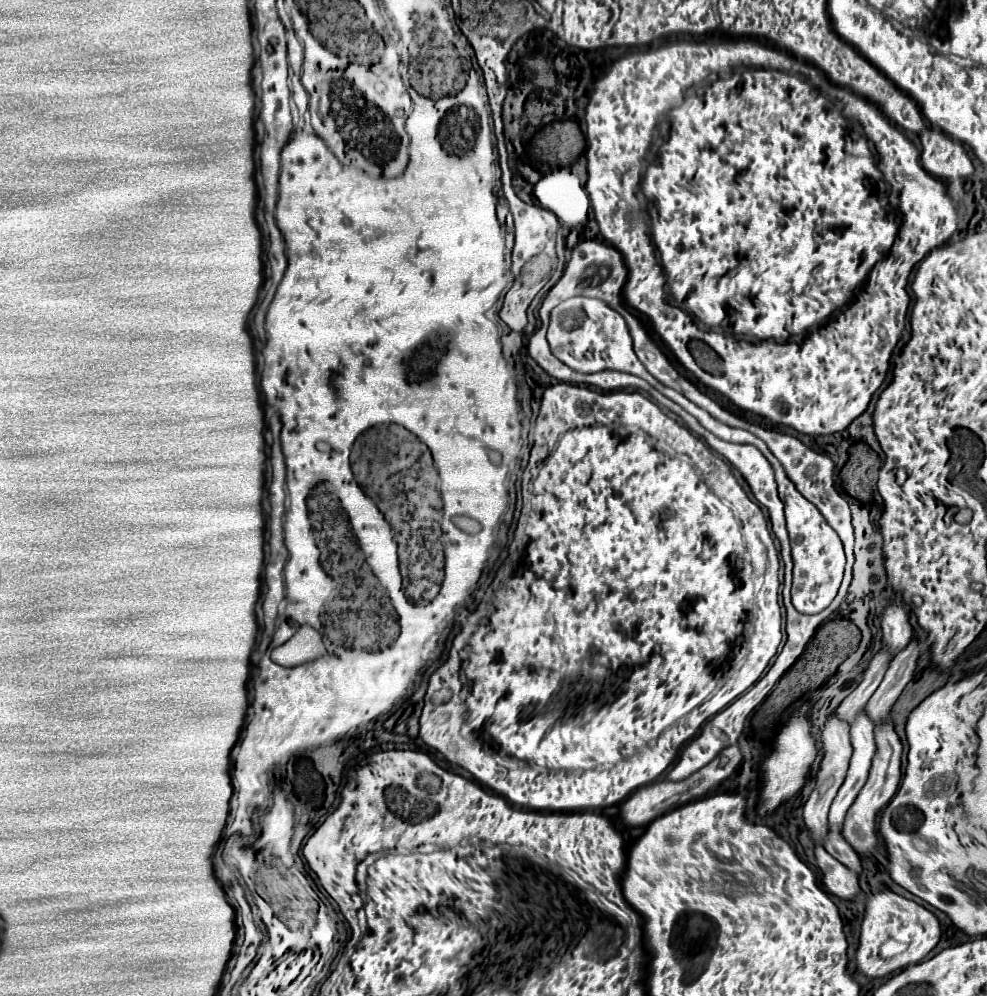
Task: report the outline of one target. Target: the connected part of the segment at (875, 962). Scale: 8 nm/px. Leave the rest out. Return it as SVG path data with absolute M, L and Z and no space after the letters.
M878 892L866 900L866 914L856 950L856 968L868 978L884 978L894 970L922 962L922 958L938 944L938 918L924 906L898 896L894 892Z

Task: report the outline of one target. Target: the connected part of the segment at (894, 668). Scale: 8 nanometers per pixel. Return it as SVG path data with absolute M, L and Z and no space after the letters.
M912 640L888 666L886 676L874 696L870 698L866 706L868 718L878 726L884 722L890 722L890 712L896 700L900 698L906 684L912 680L916 670L916 660L920 656L920 642Z

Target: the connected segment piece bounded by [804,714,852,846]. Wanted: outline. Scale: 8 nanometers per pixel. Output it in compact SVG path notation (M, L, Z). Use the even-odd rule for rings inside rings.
M832 714L828 724L822 728L822 750L824 750L824 756L822 756L822 762L820 762L818 772L816 772L816 788L810 794L808 802L804 804L804 822L806 822L808 830L810 830L810 836L812 836L816 846L822 846L824 840L826 840L828 810L830 810L830 804L832 804L834 796L838 794L838 788L842 786L842 780L846 778L846 768L850 764L850 752L852 752L848 724L838 720L836 714Z

